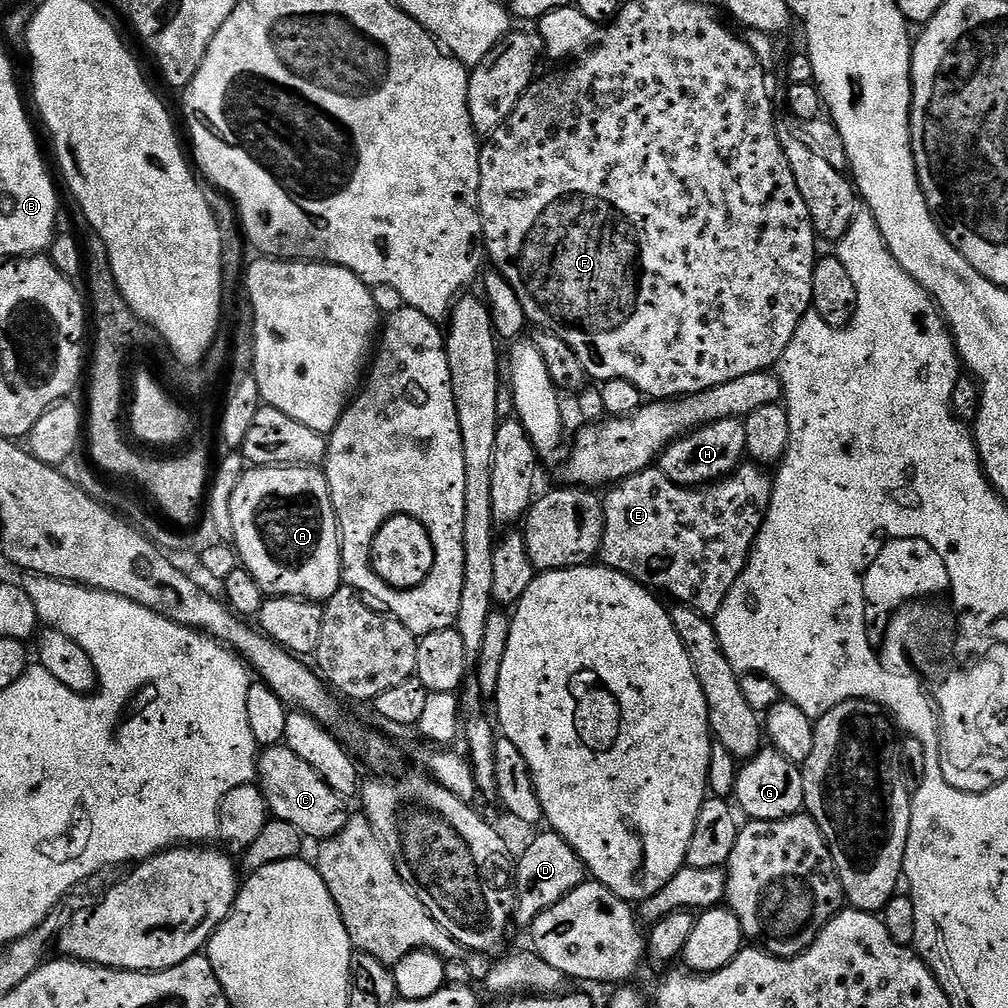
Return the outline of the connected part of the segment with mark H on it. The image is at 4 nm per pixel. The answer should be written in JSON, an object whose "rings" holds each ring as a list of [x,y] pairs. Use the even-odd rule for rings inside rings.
{"rings":[[[716,420],[712,424],[703,424],[700,428],[693,428],[686,436],[670,445],[661,454],[658,467],[670,482],[680,484],[683,488],[695,488],[702,484],[711,484],[723,480],[735,468],[740,467],[745,459],[746,430],[740,420]]]}

